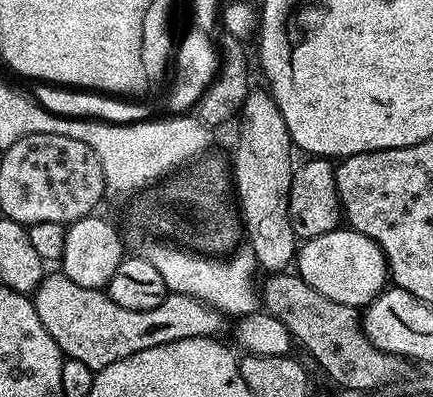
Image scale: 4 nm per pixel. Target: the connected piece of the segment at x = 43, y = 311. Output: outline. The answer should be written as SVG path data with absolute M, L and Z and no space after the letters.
M49 272L34 294L38 319L50 331L50 339L58 343L67 359L78 359L94 371L105 369L118 359L126 359L146 347L174 343L178 339L216 337L222 314L219 309L185 293L169 292L158 307L150 311L126 311L108 298L107 292L78 287L64 272Z

